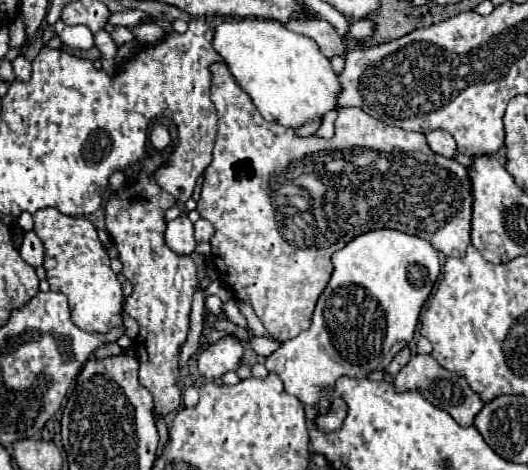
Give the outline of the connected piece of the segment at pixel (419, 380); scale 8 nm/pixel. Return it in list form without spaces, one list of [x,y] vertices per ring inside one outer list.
[[[414,355],[408,365],[394,377],[394,389],[398,393],[406,393],[406,391],[418,391],[426,401],[430,401],[432,405],[448,411],[456,421],[460,421],[460,425],[472,425],[474,415],[484,407],[484,403],[480,401],[480,397],[468,387],[468,383],[464,381],[464,377],[444,369],[432,355]]]

